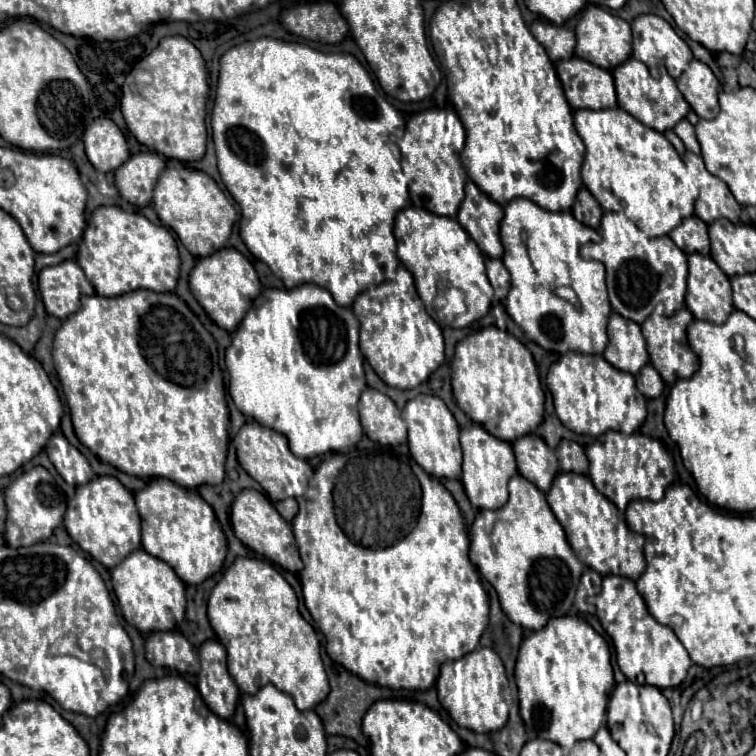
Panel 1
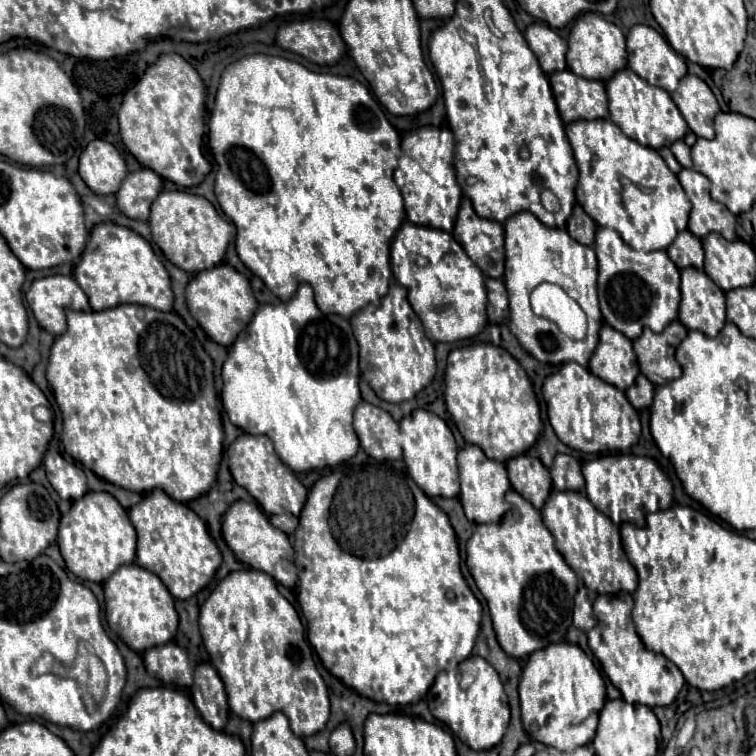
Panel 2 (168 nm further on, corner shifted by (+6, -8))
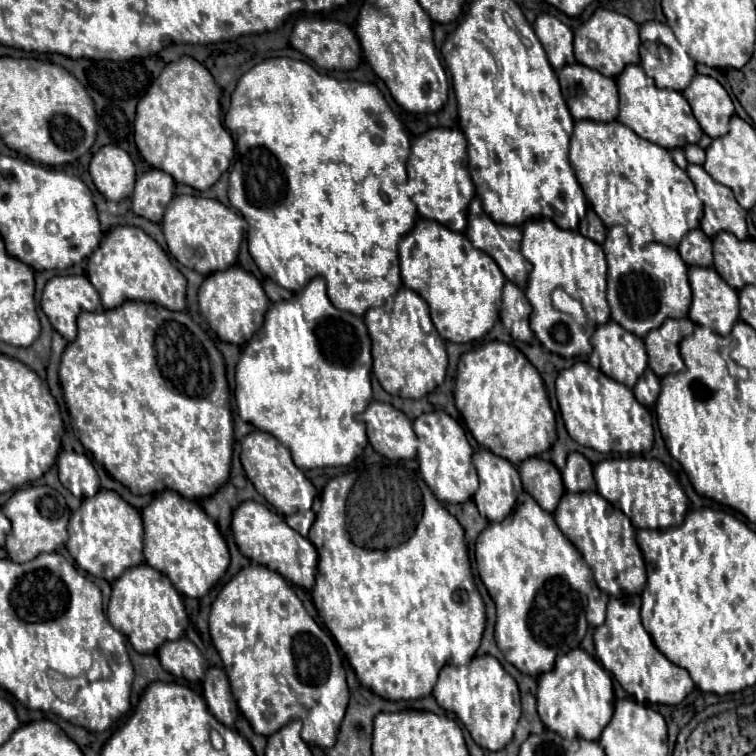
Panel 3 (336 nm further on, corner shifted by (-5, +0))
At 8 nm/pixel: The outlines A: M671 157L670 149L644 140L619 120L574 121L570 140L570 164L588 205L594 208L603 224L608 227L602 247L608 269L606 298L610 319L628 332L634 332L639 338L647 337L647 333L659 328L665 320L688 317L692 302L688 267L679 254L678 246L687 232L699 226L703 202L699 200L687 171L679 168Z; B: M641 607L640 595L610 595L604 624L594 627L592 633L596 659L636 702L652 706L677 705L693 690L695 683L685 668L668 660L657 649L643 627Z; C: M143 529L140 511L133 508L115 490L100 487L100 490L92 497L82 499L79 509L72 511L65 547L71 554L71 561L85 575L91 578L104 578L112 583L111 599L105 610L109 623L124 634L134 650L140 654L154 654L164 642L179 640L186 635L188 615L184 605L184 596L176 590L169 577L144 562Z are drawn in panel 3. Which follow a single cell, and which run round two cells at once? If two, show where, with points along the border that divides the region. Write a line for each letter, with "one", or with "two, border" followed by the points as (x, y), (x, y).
A: two, border (608, 227), (621, 224), (635, 249), (649, 242), (664, 243), (677, 249)
B: one
C: two, border (143, 562), (127, 567), (111, 582)

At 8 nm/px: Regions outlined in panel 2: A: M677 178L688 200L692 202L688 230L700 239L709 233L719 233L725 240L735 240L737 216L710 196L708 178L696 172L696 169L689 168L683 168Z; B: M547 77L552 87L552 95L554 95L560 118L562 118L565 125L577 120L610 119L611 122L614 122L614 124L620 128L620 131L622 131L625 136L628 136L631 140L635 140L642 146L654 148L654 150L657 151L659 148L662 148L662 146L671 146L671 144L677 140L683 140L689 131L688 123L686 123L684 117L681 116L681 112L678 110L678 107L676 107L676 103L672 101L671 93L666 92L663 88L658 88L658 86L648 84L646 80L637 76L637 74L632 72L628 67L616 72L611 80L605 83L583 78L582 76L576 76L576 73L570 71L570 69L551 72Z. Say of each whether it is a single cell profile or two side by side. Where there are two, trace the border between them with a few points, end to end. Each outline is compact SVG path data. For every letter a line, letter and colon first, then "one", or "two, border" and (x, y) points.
A: one
B: two, border (605, 83), (607, 101), (609, 118)

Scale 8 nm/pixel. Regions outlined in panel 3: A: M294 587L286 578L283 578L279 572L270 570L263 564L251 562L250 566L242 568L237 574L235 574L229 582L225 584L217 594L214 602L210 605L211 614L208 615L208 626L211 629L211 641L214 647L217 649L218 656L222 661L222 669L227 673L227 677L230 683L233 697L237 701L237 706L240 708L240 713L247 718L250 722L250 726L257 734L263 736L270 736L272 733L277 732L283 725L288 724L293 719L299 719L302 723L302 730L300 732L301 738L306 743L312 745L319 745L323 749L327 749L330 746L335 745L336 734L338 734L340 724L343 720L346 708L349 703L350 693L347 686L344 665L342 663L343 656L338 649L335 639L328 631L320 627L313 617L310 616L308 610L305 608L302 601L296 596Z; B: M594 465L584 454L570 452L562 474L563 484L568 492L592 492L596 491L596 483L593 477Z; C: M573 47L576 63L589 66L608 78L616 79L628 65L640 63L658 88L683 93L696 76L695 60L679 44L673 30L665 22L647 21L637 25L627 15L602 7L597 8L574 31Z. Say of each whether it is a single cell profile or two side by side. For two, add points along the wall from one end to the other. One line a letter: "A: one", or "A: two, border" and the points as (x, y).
A: one
B: one
C: two, border (640, 25), (639, 44), (640, 62)

